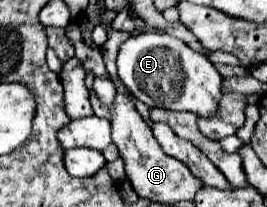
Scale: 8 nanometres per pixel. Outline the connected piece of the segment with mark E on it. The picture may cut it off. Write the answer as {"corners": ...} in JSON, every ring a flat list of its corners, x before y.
{"corners":[[142,32,122,42,118,54,118,76,124,86,150,108,192,112,196,116,210,118,216,114,218,102,222,98,222,76,214,64,204,54,194,52,182,40,164,32]]}

